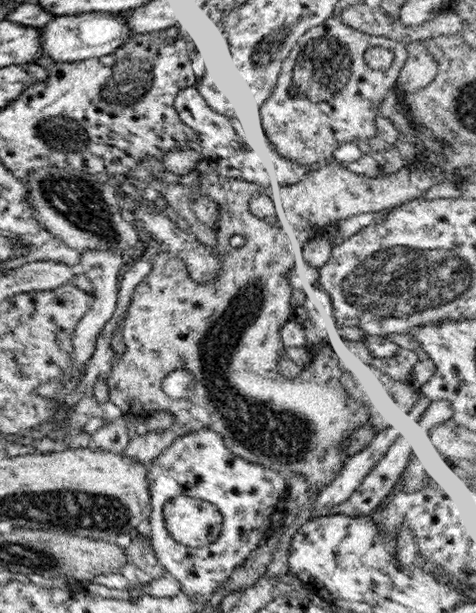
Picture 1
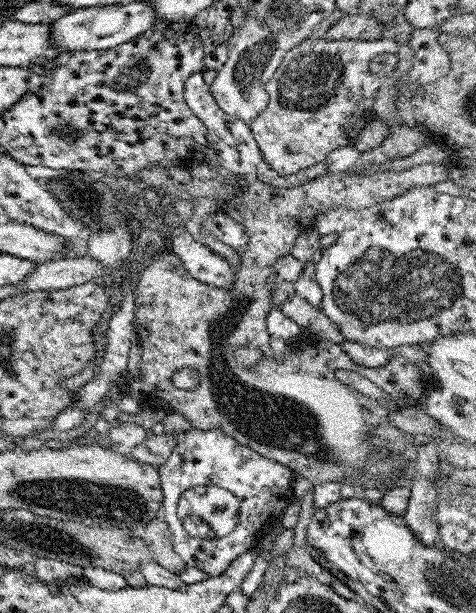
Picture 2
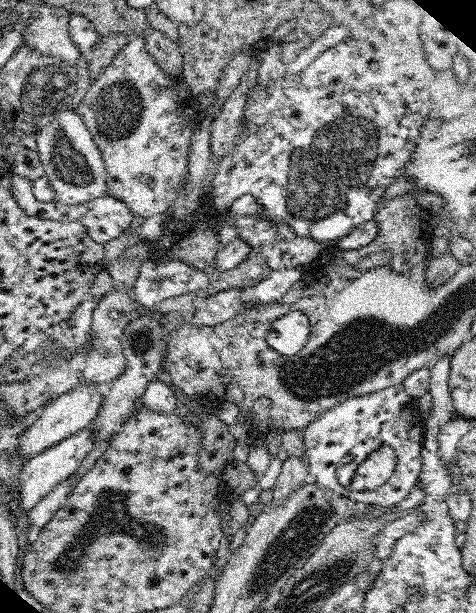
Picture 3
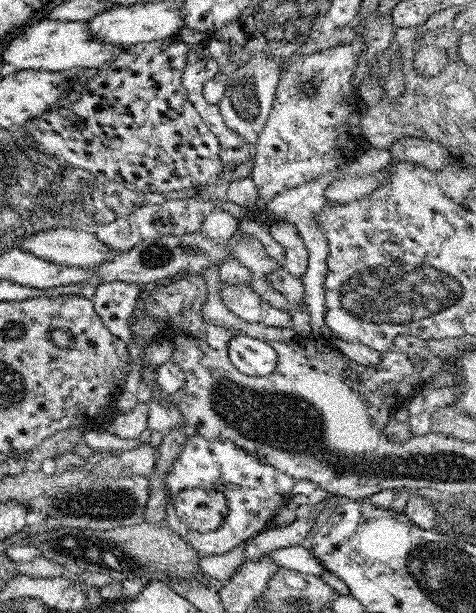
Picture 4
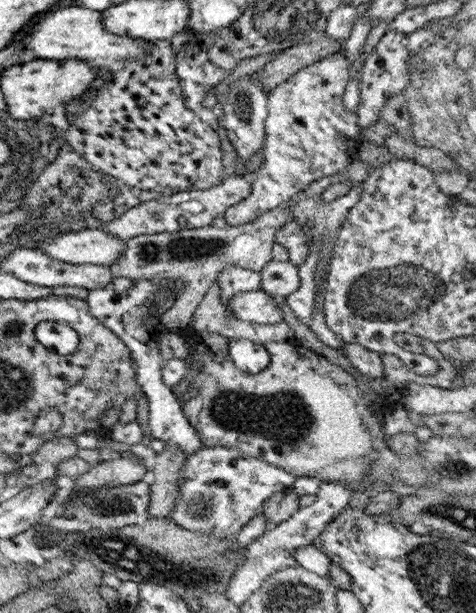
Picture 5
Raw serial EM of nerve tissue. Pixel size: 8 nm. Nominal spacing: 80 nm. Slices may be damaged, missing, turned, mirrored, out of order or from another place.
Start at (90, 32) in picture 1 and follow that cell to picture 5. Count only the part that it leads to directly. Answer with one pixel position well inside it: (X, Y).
(139, 18)

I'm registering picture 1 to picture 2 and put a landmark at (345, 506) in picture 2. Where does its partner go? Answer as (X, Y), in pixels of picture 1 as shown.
(332, 521)

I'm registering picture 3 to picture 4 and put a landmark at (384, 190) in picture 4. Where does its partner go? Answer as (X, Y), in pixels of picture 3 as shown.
(240, 119)

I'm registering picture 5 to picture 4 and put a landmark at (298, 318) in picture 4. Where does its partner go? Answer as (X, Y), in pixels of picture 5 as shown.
(299, 317)

